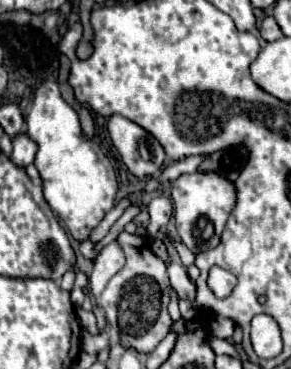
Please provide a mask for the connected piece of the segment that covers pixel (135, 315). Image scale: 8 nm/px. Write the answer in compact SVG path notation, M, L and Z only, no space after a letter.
M119 233L117 241L121 241L121 247L125 249L125 267L107 283L105 291L99 297L99 305L107 313L107 321L113 329L119 329L121 339L131 345L139 353L151 353L161 339L171 329L171 317L167 311L171 289L167 279L167 265L163 259L159 259L151 249L149 243L139 235Z

